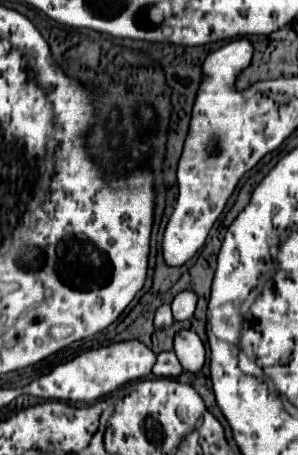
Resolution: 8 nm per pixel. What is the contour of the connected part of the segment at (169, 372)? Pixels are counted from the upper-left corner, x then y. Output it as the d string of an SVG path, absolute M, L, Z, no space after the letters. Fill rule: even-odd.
M160 352L156 356L156 364L152 368L154 376L166 378L166 376L178 376L180 372L182 372L182 366L180 366L180 362L178 362L174 352Z

